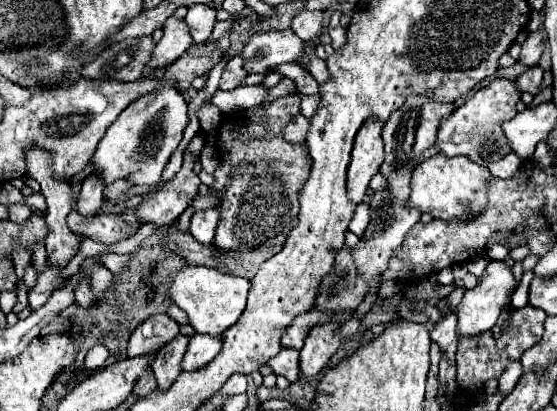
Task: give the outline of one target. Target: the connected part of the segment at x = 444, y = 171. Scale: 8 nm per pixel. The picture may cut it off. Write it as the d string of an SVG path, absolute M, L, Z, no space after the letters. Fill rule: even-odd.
M438 153L420 165L416 165L412 175L412 205L420 209L422 213L432 213L434 219L442 221L470 221L476 215L480 215L488 205L488 181L492 173L486 167L480 167L466 159L464 155L446 157L444 153Z

